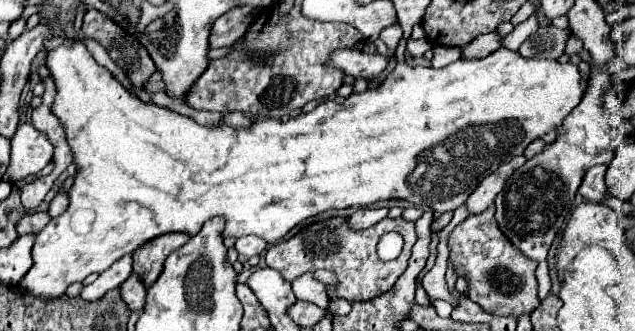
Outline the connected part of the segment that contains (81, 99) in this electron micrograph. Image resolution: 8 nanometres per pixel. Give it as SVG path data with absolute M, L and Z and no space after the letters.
M74 39L70 45L60 45L52 51L48 51L46 67L48 67L48 71L56 83L56 97L54 97L52 113L58 117L60 125L66 131L66 139L68 139L68 145L70 145L72 155L74 155L76 175L74 175L74 185L68 191L68 199L70 199L68 209L60 217L54 217L38 233L34 249L32 249L34 265L18 285L20 289L26 289L26 291L30 291L42 299L60 297L62 293L66 293L68 285L72 285L76 281L84 281L90 273L106 271L120 257L134 253L140 245L152 241L154 237L160 237L160 235L166 235L172 231L174 233L186 233L186 235L194 237L202 229L204 221L210 221L212 217L224 217L226 225L224 225L222 237L238 239L244 235L256 235L268 243L276 243L290 229L300 225L302 221L306 221L318 213L324 213L328 209L348 209L348 207L360 207L362 209L362 207L368 207L368 205L374 205L380 201L388 201L388 199L404 199L416 207L430 207L430 209L434 209L436 215L442 215L446 211L454 211L466 203L470 191L474 191L474 187L478 187L478 183L486 175L494 173L502 163L508 163L510 159L522 155L524 149L534 139L542 137L550 129L560 127L564 117L570 115L570 111L580 103L580 99L584 95L584 83L580 79L580 71L574 65L560 65L558 61L552 61L552 59L524 59L516 51L500 47L498 51L490 53L484 59L476 59L476 61L458 59L458 61L450 63L448 67L442 67L442 69L410 67L408 63L398 61L396 69L386 77L386 81L380 87L368 89L364 93L352 93L348 99L344 99L344 103L336 103L336 101L328 99L328 101L320 103L316 109L312 109L310 113L302 113L294 119L288 119L286 123L278 121L278 119L258 119L250 127L230 127L224 123L222 125L198 125L192 117L178 115L178 113L174 113L170 109L162 109L158 105L142 103L128 89L124 89L120 85L120 81L106 67L102 67L94 61L92 53L86 49L86 45L80 39Z

